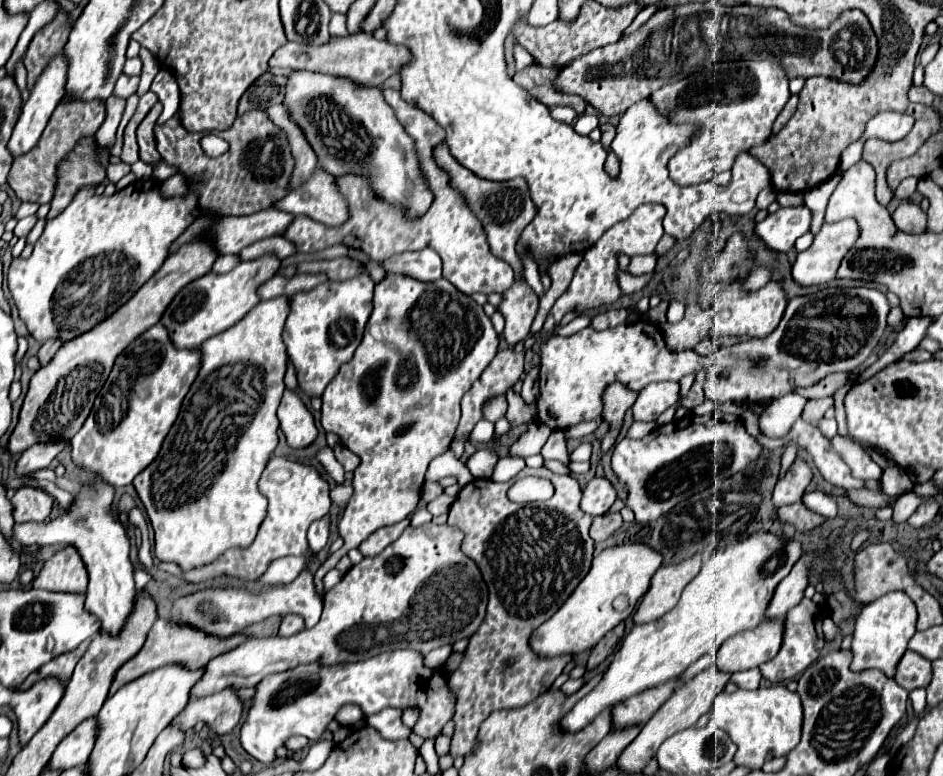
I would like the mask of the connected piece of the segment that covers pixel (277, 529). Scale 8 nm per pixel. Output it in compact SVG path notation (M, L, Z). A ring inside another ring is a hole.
M271 457L271 461L267 463L267 467L261 475L259 491L269 499L269 509L267 509L265 521L259 527L255 541L249 547L227 549L213 563L195 567L193 571L185 571L185 573L179 569L177 563L161 563L159 567L165 573L185 579L185 581L209 581L219 575L255 581L267 571L271 561L275 561L279 557L287 557L287 555L303 555L307 551L309 525L315 519L321 519L323 515L327 515L329 507L331 507L327 481L313 467L307 467L307 465L301 465L301 463L283 459L283 457Z

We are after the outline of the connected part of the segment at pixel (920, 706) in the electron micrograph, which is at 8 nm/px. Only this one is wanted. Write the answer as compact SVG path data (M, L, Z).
M915 689L909 693L909 699L913 703L915 713L921 713L925 709L925 689Z

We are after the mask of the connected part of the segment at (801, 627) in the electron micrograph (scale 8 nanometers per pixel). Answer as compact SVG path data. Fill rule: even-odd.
M801 599L801 603L787 613L781 651L771 661L767 661L767 663L763 663L759 667L767 681L771 681L771 683L789 681L795 675L803 673L811 663L815 663L819 659L819 653L821 653L823 643L825 643L823 641L823 633L821 633L821 621L823 621L821 607L815 605L811 599Z

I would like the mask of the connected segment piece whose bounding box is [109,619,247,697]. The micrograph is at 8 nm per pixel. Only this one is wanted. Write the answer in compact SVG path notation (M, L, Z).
M157 619L153 623L153 627L149 629L147 641L141 647L141 651L117 669L117 673L113 677L113 683L111 683L111 689L109 689L109 697L113 693L117 693L125 683L137 679L137 677L141 677L141 675L145 675L149 671L155 671L155 669L159 669L163 665L169 665L169 663L181 663L183 667L201 667L201 665L207 665L213 657L231 651L233 647L241 645L245 639L247 639L245 635L233 635L233 637L227 637L227 639L209 637L209 635L205 635L201 631L193 631L191 627L179 627L179 625L173 625L167 619Z

